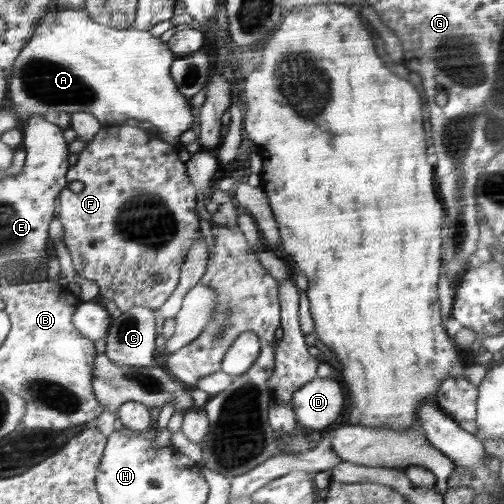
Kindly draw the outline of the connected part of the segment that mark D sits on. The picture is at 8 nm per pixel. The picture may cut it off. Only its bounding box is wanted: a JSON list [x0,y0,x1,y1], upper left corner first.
[292,378,344,430]

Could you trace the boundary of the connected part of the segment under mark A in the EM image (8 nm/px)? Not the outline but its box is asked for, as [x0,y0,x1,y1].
[10,5,197,145]

